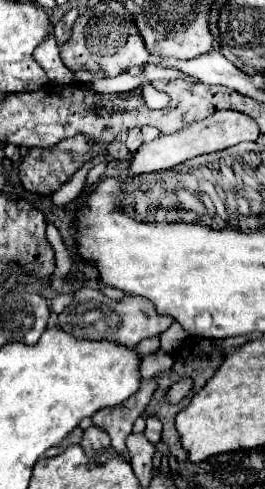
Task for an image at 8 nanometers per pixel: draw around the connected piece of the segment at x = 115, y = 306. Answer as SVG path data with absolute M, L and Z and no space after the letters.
M81 288L75 292L71 304L59 314L59 328L75 338L87 340L113 340L135 348L143 338L159 336L173 324L171 316L159 316L155 306L141 296L125 296L123 300L111 300L101 290Z

